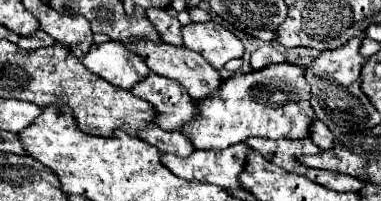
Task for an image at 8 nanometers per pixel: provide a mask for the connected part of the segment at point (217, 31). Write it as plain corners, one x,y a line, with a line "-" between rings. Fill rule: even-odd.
190,23
184,27
184,45
200,53
212,67
222,69
226,61
244,55
242,41
226,27
210,23

